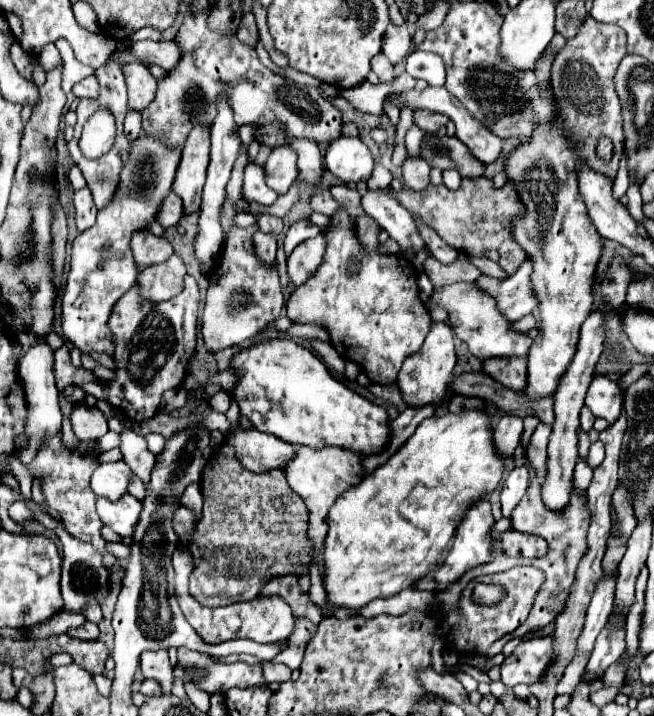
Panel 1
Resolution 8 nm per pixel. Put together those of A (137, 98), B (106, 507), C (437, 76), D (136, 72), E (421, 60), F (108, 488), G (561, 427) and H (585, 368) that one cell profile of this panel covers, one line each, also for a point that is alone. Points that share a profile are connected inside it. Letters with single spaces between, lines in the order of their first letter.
A D
B
C E
F
G H

